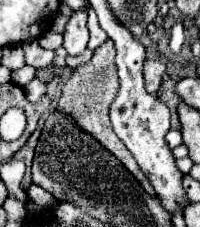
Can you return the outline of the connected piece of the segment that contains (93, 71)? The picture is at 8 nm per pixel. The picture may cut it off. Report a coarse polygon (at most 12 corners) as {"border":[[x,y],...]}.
{"border":[[112,40],[64,84],[58,112],[112,152],[156,196],[114,134],[118,92]]}

